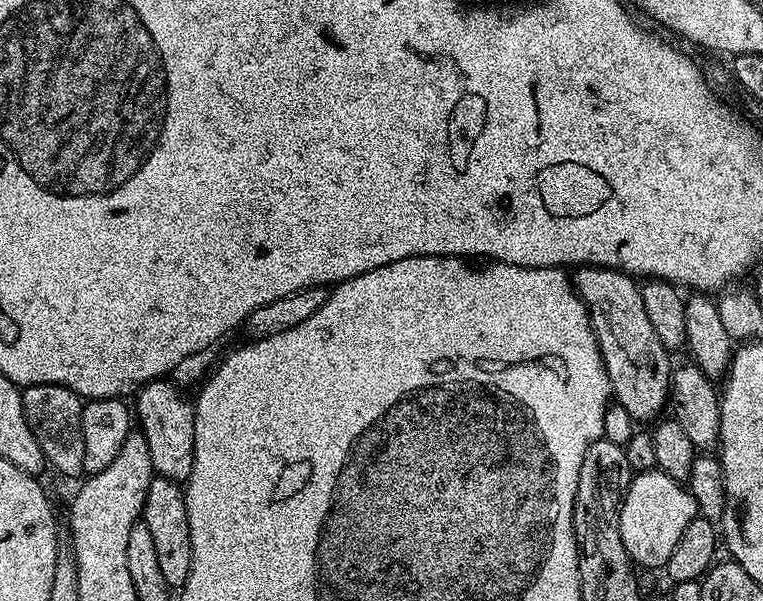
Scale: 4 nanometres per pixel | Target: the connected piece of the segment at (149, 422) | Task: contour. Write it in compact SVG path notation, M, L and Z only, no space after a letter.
M161 378L152 380L143 385L135 393L136 408L134 404L134 416L138 421L139 431L144 433L146 446L150 446L150 462L156 476L165 476L167 480L187 482L190 478L190 470L194 470L194 414L196 409L193 401L188 400L171 384L171 379Z

